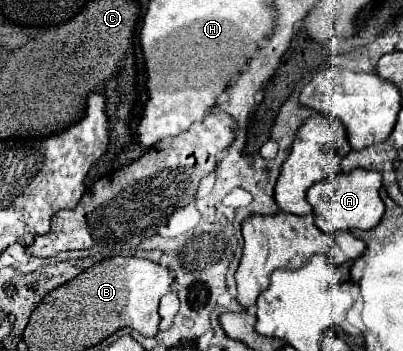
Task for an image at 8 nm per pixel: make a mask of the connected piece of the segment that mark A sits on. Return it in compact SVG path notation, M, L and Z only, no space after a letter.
M353 169L349 173L339 171L337 175L331 175L307 191L307 201L313 207L315 213L315 225L323 229L325 233L333 231L349 231L349 229L371 229L375 227L385 211L385 205L379 197L381 189L381 173L369 171L369 169Z

